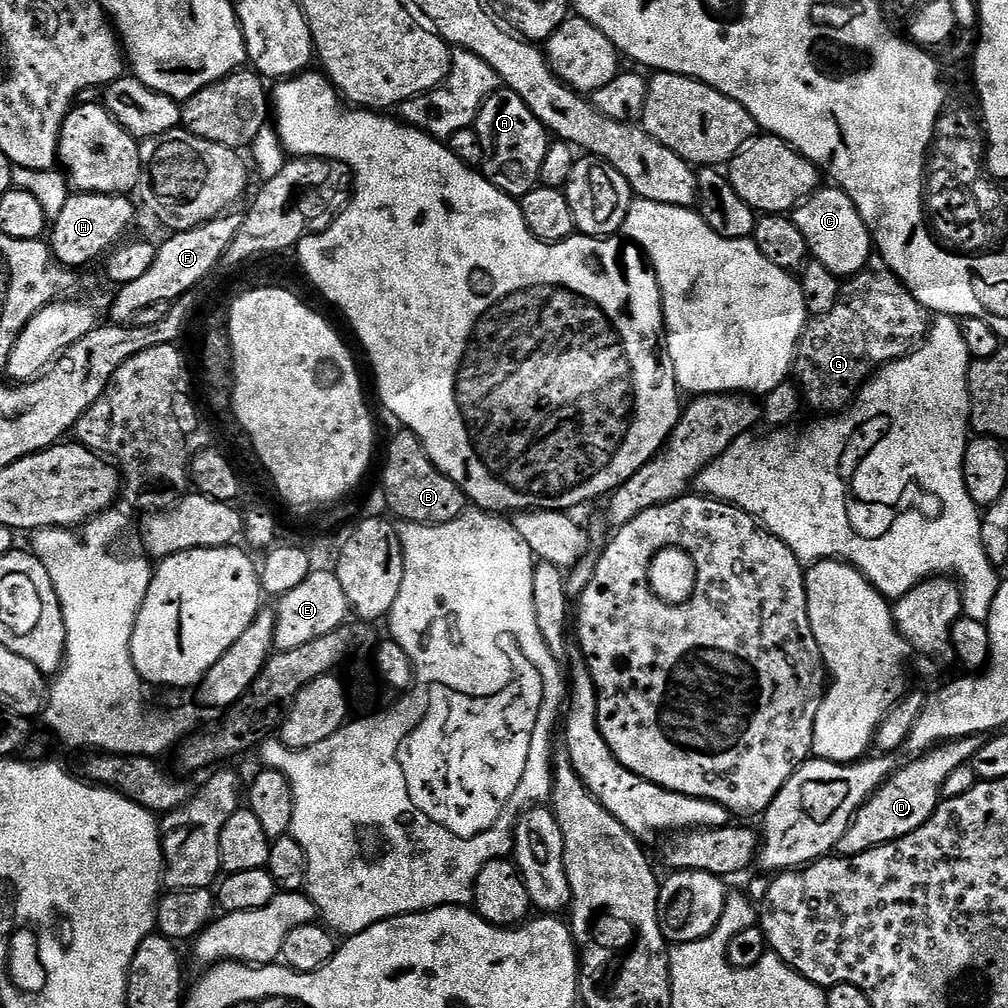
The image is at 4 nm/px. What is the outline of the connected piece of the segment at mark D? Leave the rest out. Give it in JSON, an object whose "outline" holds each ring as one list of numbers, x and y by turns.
{"outline":[[964,736,961,740,941,742,935,748,912,758,909,764,895,769,892,775,880,785,849,822,847,830,838,838,835,851,841,856,857,856,871,848,894,842,922,826,942,803,942,793,946,778,958,766,971,762,978,754,982,740,980,736]]}

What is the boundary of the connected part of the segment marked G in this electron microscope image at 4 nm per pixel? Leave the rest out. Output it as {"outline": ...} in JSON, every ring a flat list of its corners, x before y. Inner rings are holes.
{"outline":[[873,258,869,260,868,265,858,274,847,277,841,283,840,297,834,306,834,310,830,310,830,314,813,319,808,327,804,329,804,333,800,335,800,344,796,347,796,363,794,365,794,380,798,385,800,394,803,397,803,403,813,408,814,411,820,412,816,414,836,414,841,410,847,409,849,405,855,401,859,391,868,383,870,377,877,370,886,364,892,364,896,360,900,360,903,356,908,356,916,351,921,344,928,338,928,330,930,327,930,313,918,302,918,298,914,298,914,294,910,294,910,290,898,278,898,274,894,274,894,270,890,270,890,266,885,260]]}

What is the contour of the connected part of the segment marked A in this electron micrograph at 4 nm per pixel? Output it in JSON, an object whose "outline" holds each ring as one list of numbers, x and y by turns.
{"outline":[[501,87,482,106,474,129,481,140,484,155,482,171,492,185,510,197,522,198,540,184,540,171,542,161,546,159,550,133,542,121,534,118,530,106,526,106,518,94]]}

